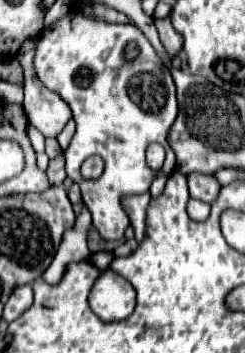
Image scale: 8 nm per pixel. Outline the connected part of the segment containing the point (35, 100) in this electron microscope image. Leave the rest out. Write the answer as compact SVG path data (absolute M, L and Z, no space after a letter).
M28 43L28 47L24 47L20 55L16 55L26 77L24 111L28 121L32 121L42 131L44 137L56 137L64 129L64 125L72 119L72 109L60 95L48 91L40 81L34 81L32 75L34 47L36 43Z

